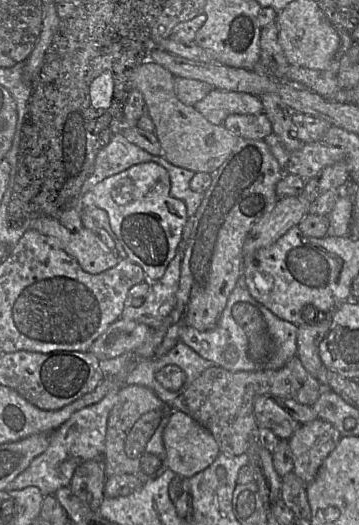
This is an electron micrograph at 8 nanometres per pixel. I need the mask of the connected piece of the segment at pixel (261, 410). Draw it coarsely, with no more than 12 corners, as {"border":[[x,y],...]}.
{"border":[[256,397],[258,428],[288,440],[301,425],[273,397]]}

